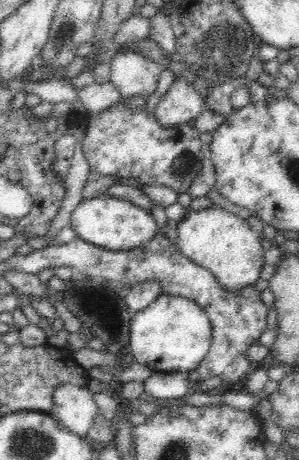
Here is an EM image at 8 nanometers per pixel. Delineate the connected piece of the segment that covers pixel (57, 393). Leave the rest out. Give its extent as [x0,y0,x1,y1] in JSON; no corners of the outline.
[49,384,99,438]

